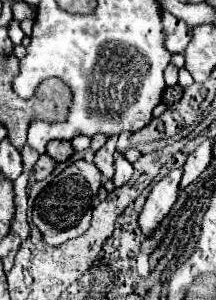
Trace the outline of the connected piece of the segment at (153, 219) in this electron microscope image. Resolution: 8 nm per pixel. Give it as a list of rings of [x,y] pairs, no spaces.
[[[172,169],[166,177],[162,177],[150,191],[144,209],[138,217],[140,229],[144,235],[152,235],[152,231],[158,227],[158,223],[168,215],[170,207],[174,205],[178,191],[180,191],[180,179],[182,179],[182,169]]]

